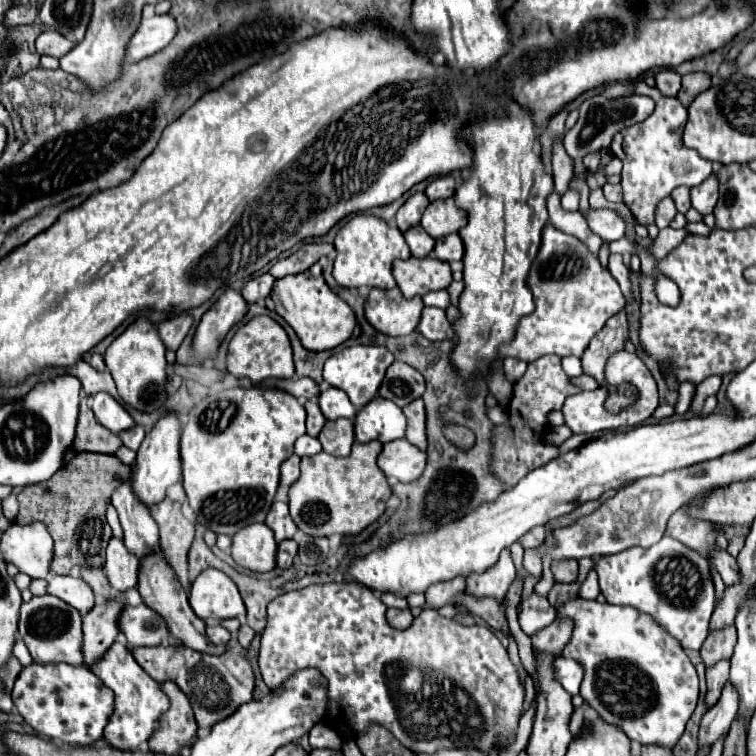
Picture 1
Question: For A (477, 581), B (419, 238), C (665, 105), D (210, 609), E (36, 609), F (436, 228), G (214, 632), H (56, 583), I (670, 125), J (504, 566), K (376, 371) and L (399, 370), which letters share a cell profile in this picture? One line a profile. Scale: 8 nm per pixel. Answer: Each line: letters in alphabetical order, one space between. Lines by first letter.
A J
B
C I
D
E
F
G
H
K
L

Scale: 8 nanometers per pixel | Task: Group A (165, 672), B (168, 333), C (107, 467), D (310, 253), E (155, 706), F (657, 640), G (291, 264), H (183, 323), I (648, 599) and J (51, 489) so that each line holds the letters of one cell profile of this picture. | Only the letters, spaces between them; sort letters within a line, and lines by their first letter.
A
B H
C J
D G
E
F
I

